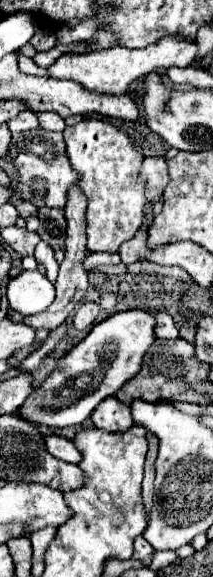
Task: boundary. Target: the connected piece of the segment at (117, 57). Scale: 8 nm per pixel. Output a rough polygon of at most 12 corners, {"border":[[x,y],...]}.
{"border":[[196,42],[62,54],[50,68],[100,94],[194,62]]}

